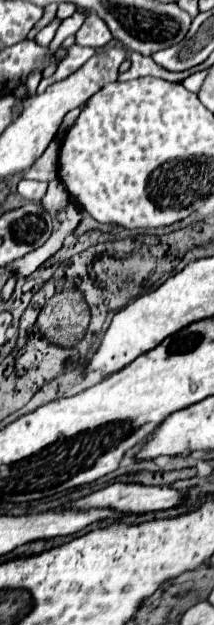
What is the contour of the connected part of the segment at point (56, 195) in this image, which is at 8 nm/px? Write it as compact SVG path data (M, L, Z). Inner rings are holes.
M55 178L49 182L49 188L47 188L45 196L41 198L41 206L55 216L67 204L67 198L69 198L67 188L63 186L63 182L59 182L59 178Z

